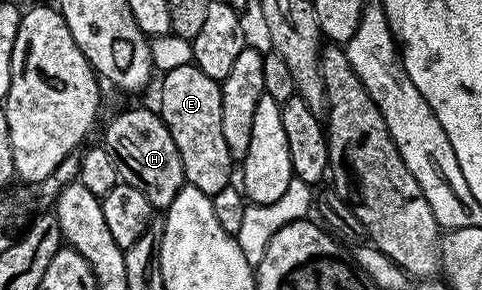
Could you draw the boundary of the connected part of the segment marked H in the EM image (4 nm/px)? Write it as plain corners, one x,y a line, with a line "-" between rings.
124,110
104,130
104,143
102,149
108,155
111,169
116,169
116,174
125,186
138,188
142,196
157,211
167,211
168,205
178,196
178,192
186,183
184,181
184,169
182,168
182,156
178,156
178,144
174,144
174,136
170,136
170,128
166,128
159,113
152,110

